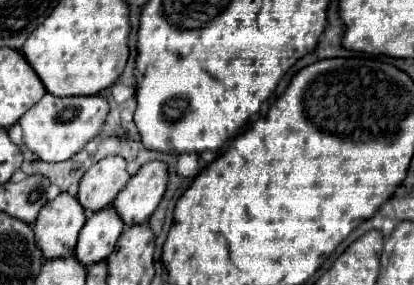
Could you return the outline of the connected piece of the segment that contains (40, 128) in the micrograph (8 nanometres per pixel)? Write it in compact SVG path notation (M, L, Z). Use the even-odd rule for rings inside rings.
M46 94L20 118L22 142L44 162L64 162L78 154L78 150L98 134L106 114L108 102L100 94L86 98L50 98L50 94Z

